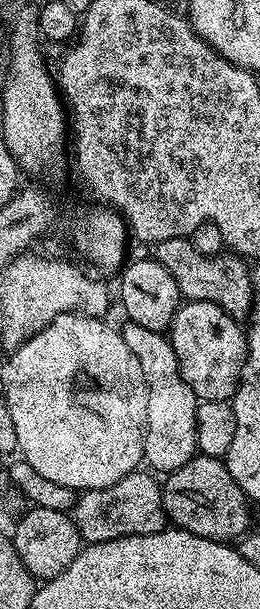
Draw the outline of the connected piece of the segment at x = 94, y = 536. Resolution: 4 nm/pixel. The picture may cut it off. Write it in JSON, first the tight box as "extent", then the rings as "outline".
{"extent":[72,470,167,544],"outline":[[[135,470],[120,482],[107,488],[85,489],[75,499],[72,509],[74,525],[86,544],[99,544],[125,536],[156,534],[167,527],[166,512],[162,508],[162,490],[159,481],[149,471]]]}

